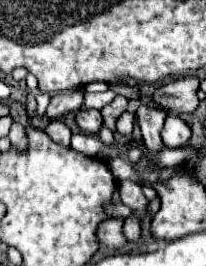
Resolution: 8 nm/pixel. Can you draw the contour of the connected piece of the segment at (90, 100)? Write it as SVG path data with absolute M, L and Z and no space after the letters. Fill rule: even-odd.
M109 89L109 91L105 91L105 93L87 93L83 107L101 109L101 107L105 107L107 103L111 103L111 101L115 99L115 95L117 95L117 93L115 93L113 89Z

